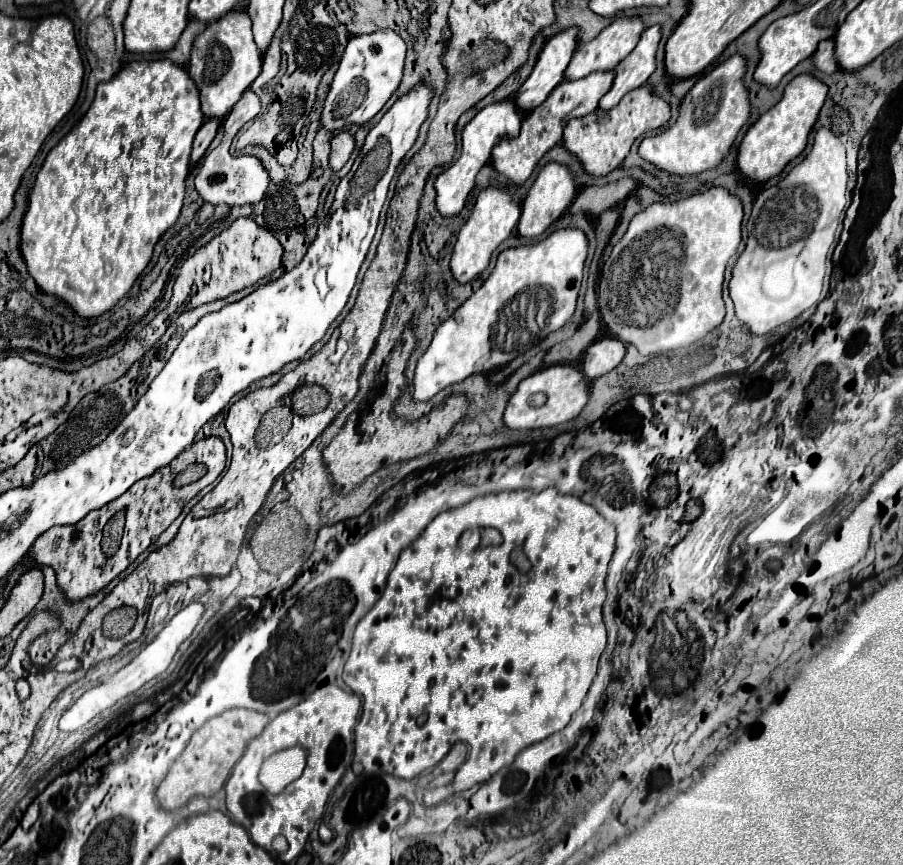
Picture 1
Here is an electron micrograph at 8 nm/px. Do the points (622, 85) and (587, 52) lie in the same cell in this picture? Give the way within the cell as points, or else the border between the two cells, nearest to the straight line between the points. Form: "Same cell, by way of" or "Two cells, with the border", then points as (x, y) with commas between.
Two cells, with the border (615, 70), (615, 66), (618, 66), (618, 63), (627, 54), (631, 53), (631, 50), (634, 50), (640, 35), (642, 35), (642, 31), (645, 29)

